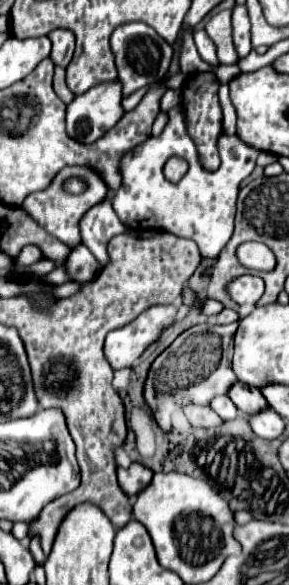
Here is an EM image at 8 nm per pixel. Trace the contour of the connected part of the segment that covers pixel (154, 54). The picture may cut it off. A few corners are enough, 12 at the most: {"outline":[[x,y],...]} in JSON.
{"outline":[[146,23],[112,37],[124,97],[166,75],[172,47]]}

